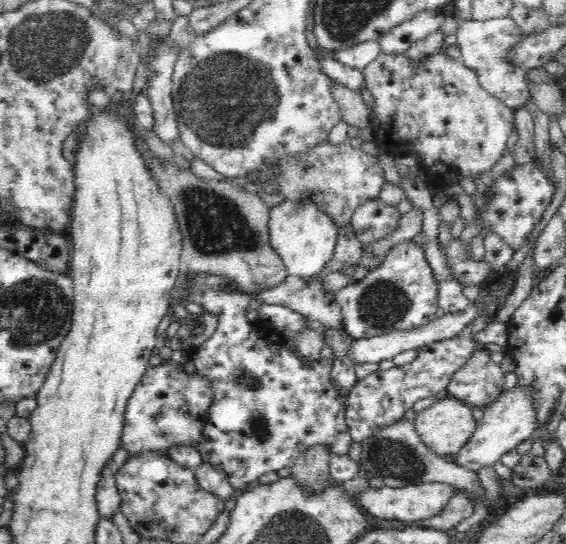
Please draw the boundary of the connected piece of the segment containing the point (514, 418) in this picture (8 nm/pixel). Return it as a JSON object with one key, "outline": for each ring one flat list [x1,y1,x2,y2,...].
{"outline":[[517,385,512,391,499,395,490,406,485,407,482,419,477,422,471,437,454,453,446,456,447,460,468,469,479,471,486,467,493,467,503,453,508,451,514,455,519,443,523,443,535,429,535,416,531,408,531,398,527,390]]}

